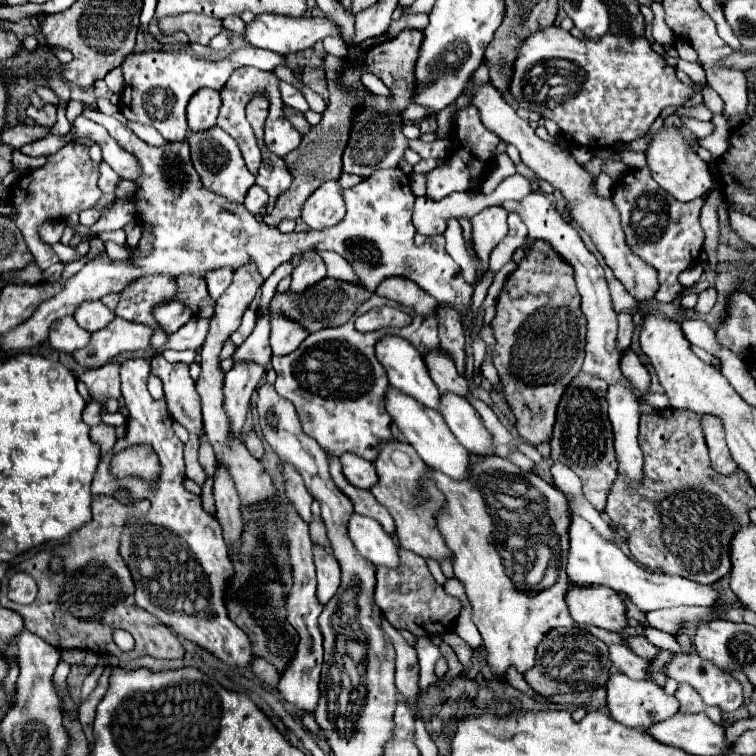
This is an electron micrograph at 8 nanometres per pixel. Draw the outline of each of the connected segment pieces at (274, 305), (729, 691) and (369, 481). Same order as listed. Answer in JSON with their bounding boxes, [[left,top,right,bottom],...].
[[271,278,373,332],[663,654,743,712],[339,452,379,490]]

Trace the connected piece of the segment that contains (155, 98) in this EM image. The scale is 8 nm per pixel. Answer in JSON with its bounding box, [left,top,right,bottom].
[119,48,287,142]

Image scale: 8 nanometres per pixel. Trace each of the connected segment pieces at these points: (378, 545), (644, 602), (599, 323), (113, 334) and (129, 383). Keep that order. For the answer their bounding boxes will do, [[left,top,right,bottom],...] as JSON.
[[349,514,401,568],[567,516,719,612],[501,190,625,384],[75,316,153,366],[91,358,255,668]]

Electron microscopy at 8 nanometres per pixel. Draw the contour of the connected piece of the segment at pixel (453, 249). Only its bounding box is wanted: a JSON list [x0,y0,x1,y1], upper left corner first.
[445,218,477,286]

